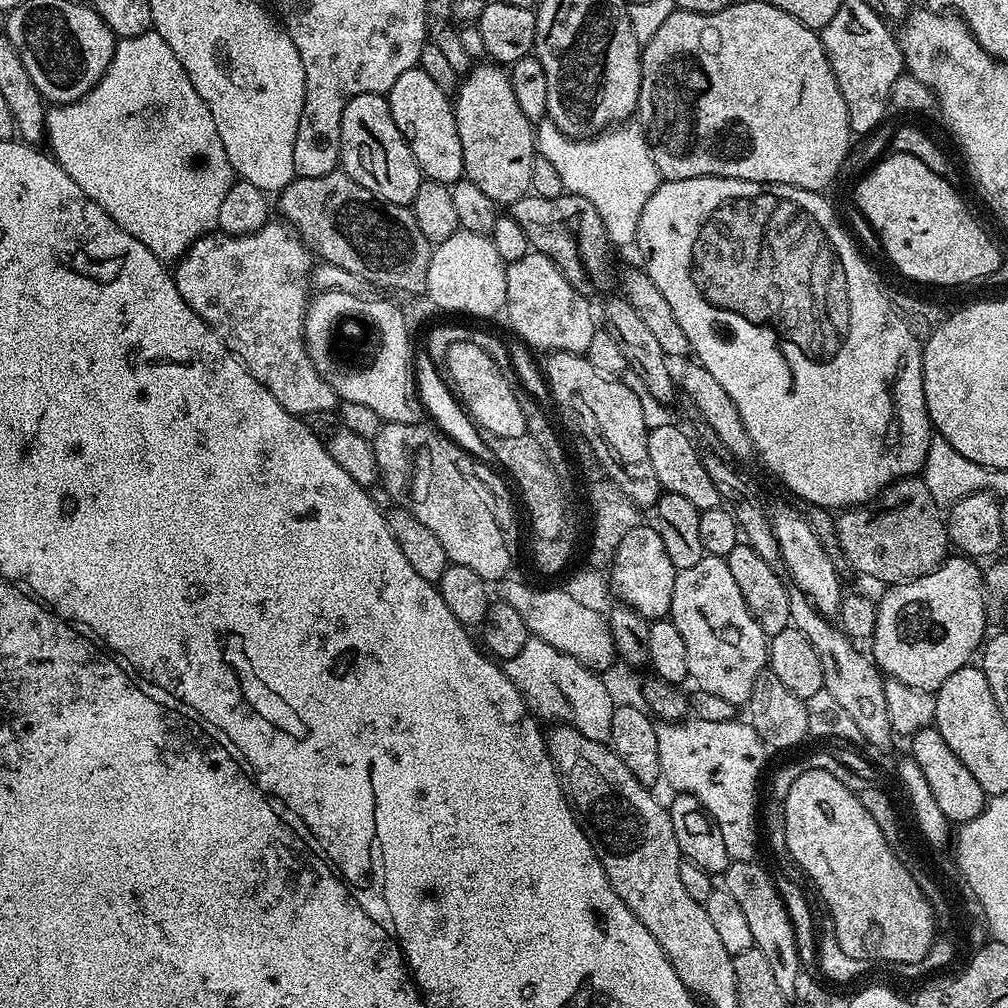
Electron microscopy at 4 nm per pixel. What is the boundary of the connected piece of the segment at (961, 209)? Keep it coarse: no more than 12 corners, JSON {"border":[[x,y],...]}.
{"border":[[893,151],[860,215],[920,284],[991,278],[1002,252],[950,179]]}

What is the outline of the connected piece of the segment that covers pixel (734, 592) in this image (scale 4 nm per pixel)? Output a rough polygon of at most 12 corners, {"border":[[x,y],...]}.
{"border":[[725,557],[677,571],[695,687],[747,705],[770,637]]}

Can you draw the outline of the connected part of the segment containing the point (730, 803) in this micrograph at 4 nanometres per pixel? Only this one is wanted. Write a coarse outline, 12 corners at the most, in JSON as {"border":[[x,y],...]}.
{"border":[[733,718],[660,722],[663,779],[756,860],[766,745]]}

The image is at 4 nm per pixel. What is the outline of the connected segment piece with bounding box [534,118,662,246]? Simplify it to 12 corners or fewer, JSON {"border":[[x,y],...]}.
{"border":[[547,118],[536,151],[565,193],[635,245],[662,183],[639,123],[574,140]]}

